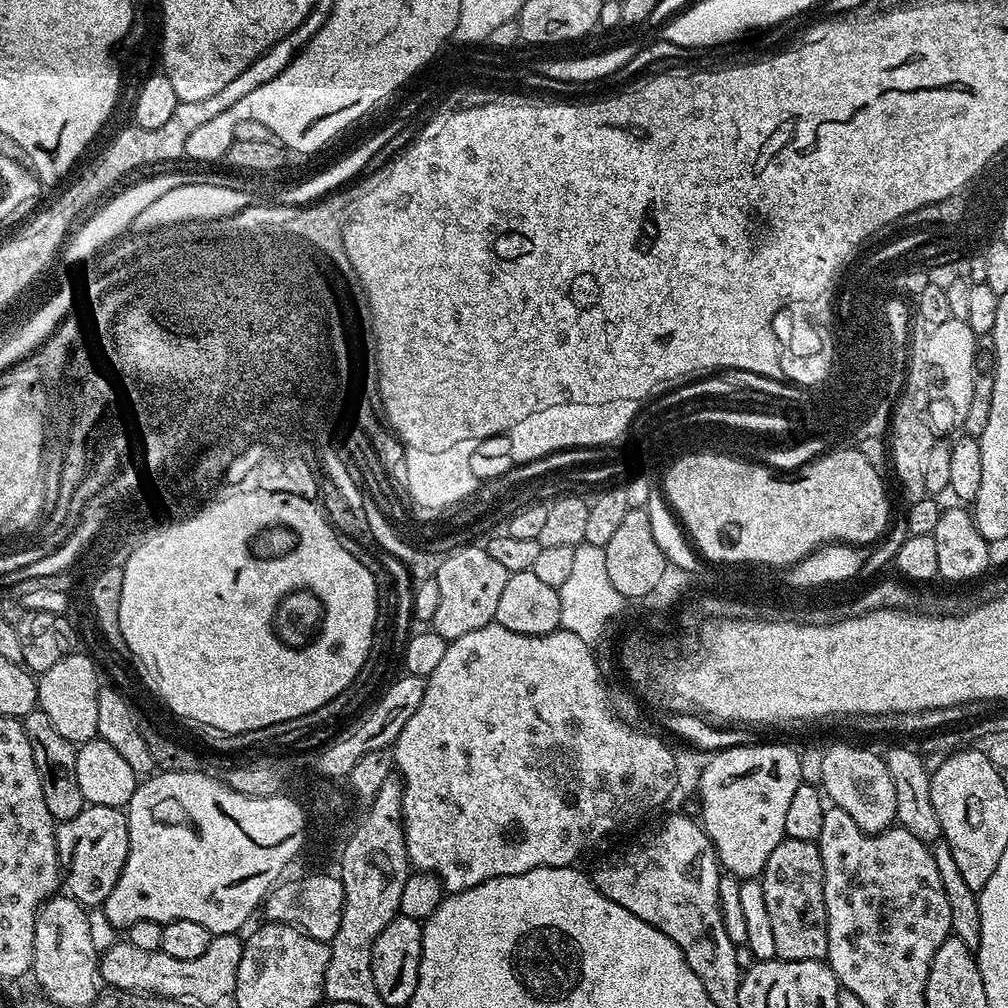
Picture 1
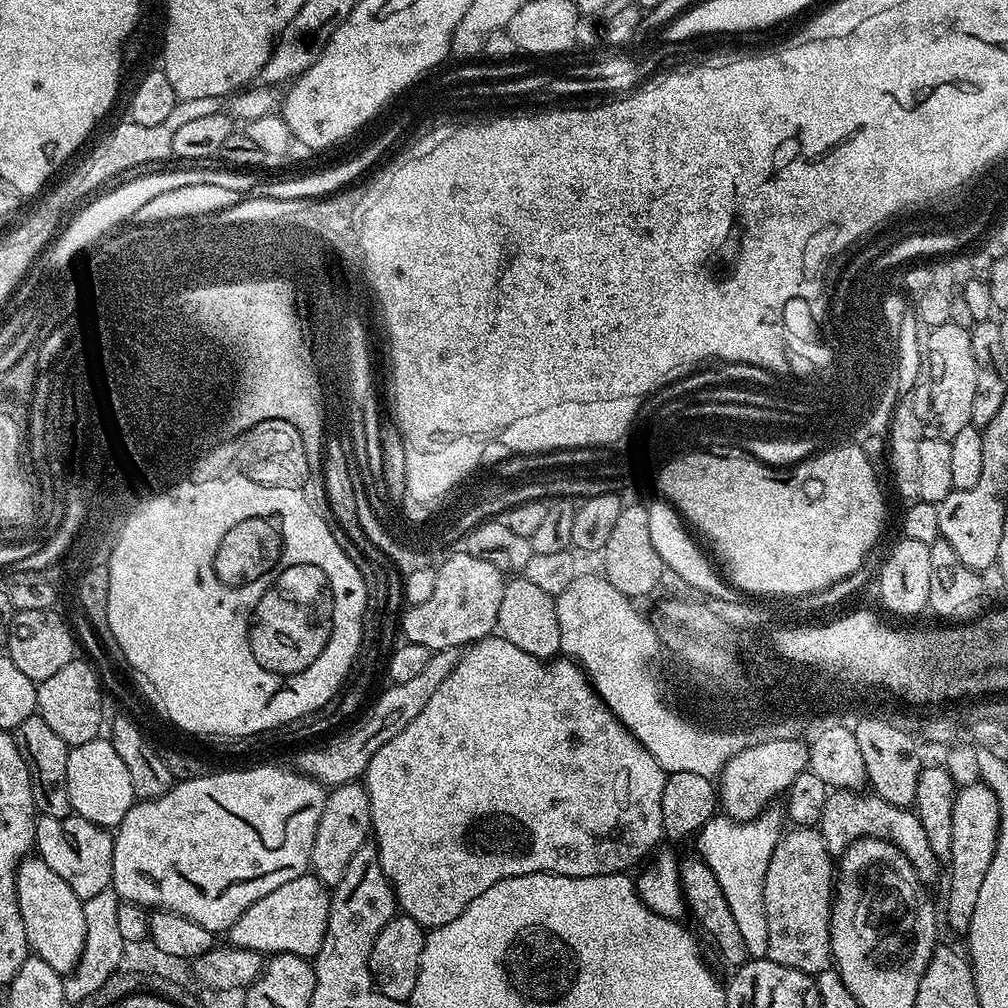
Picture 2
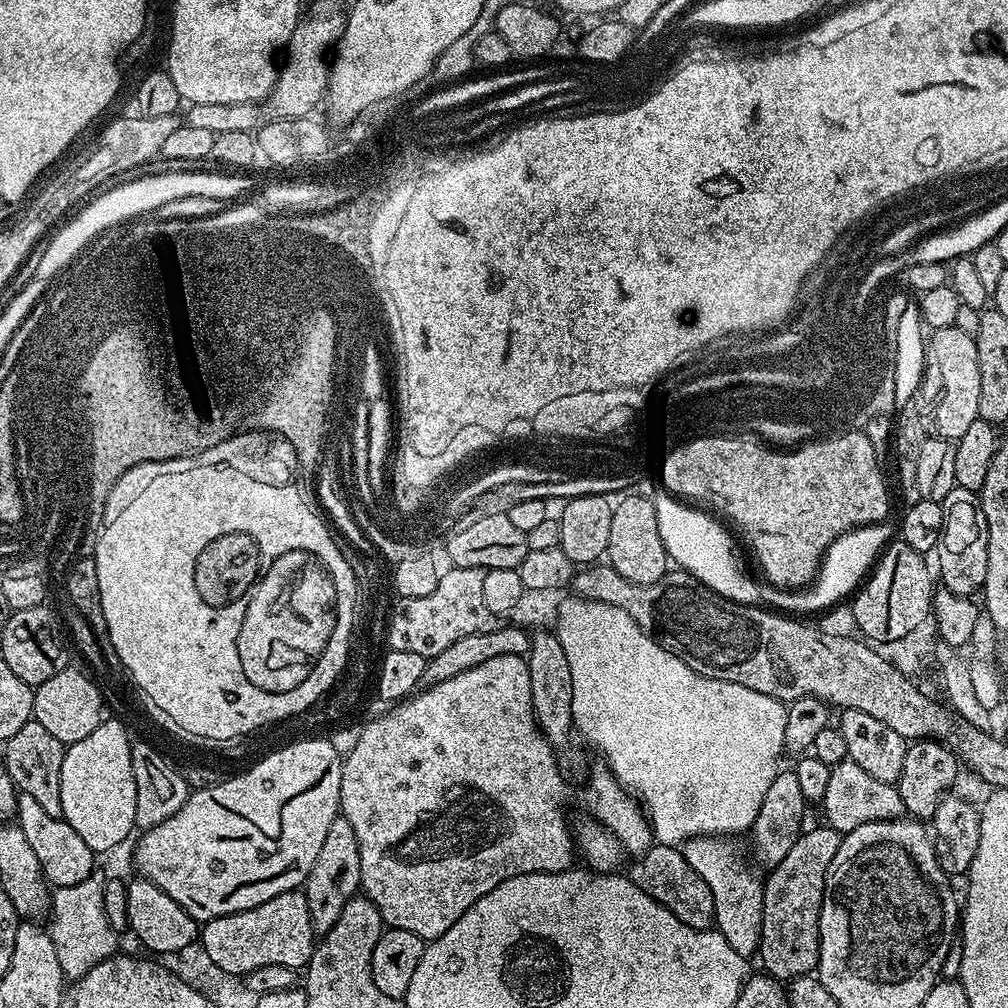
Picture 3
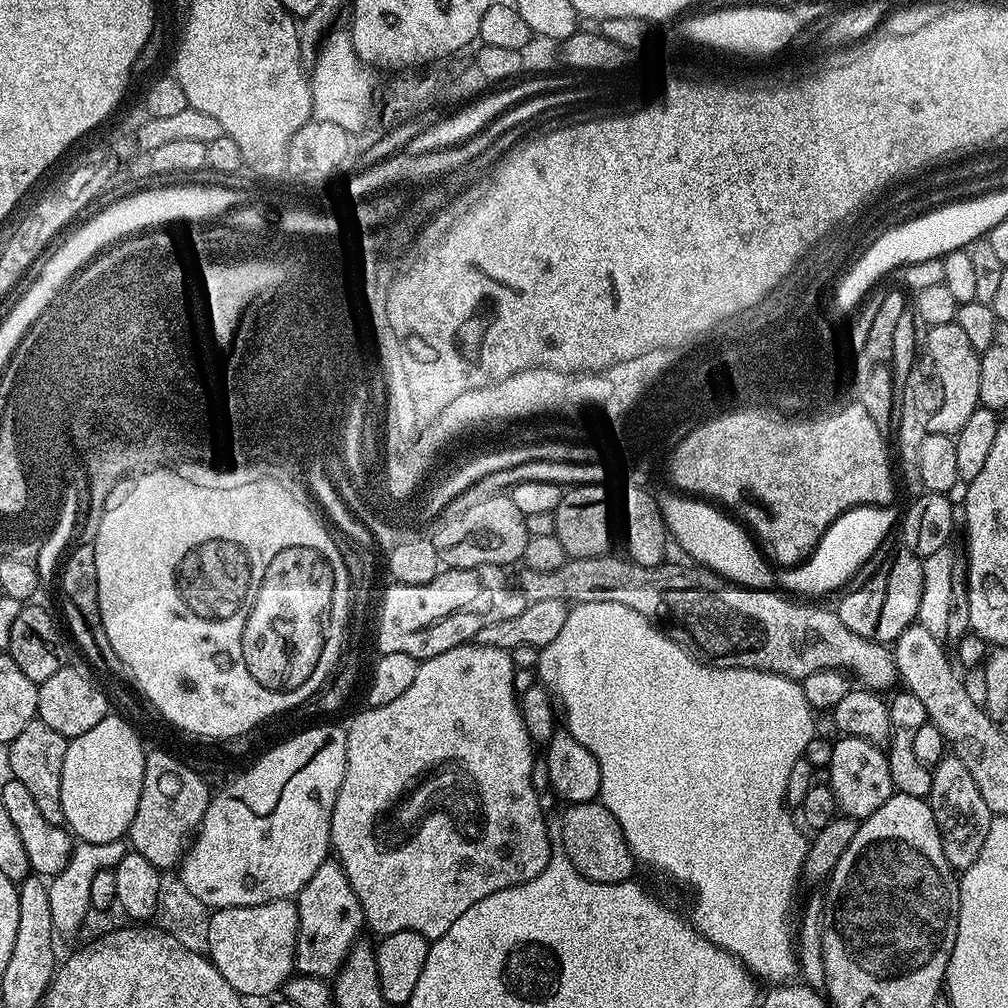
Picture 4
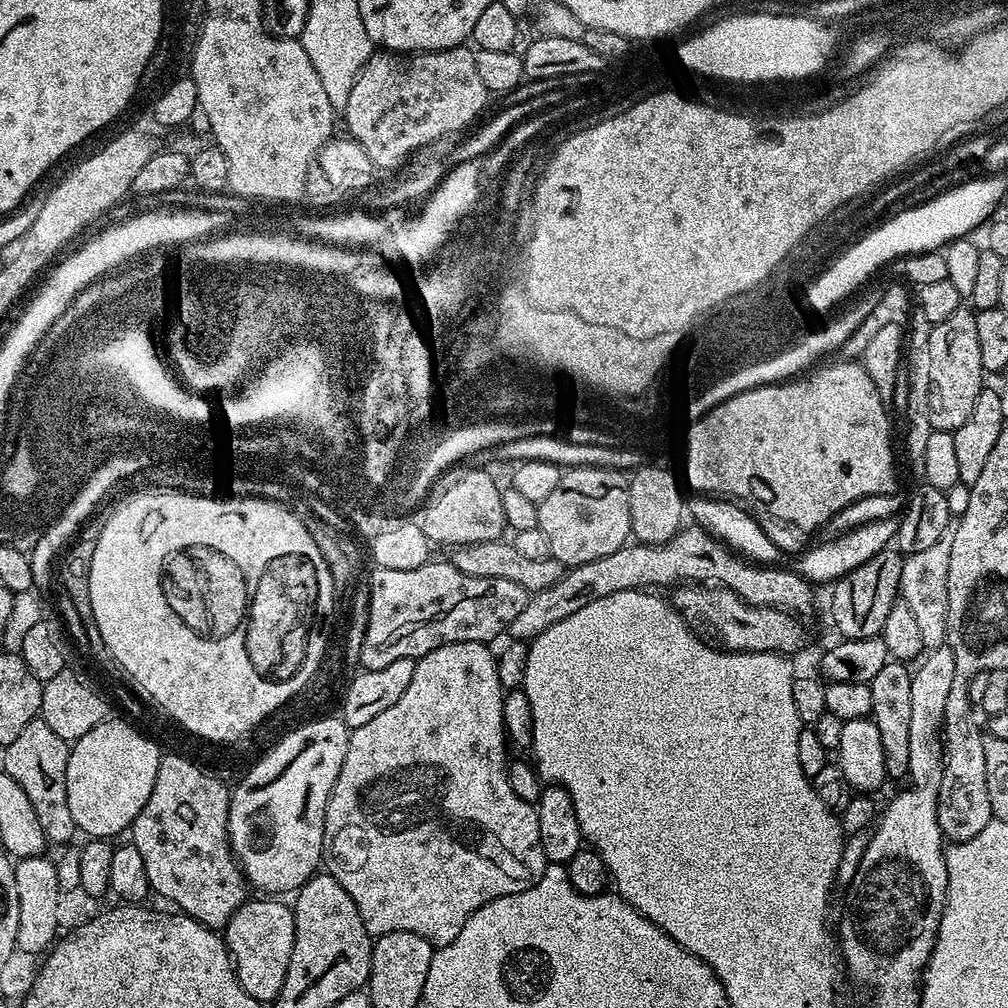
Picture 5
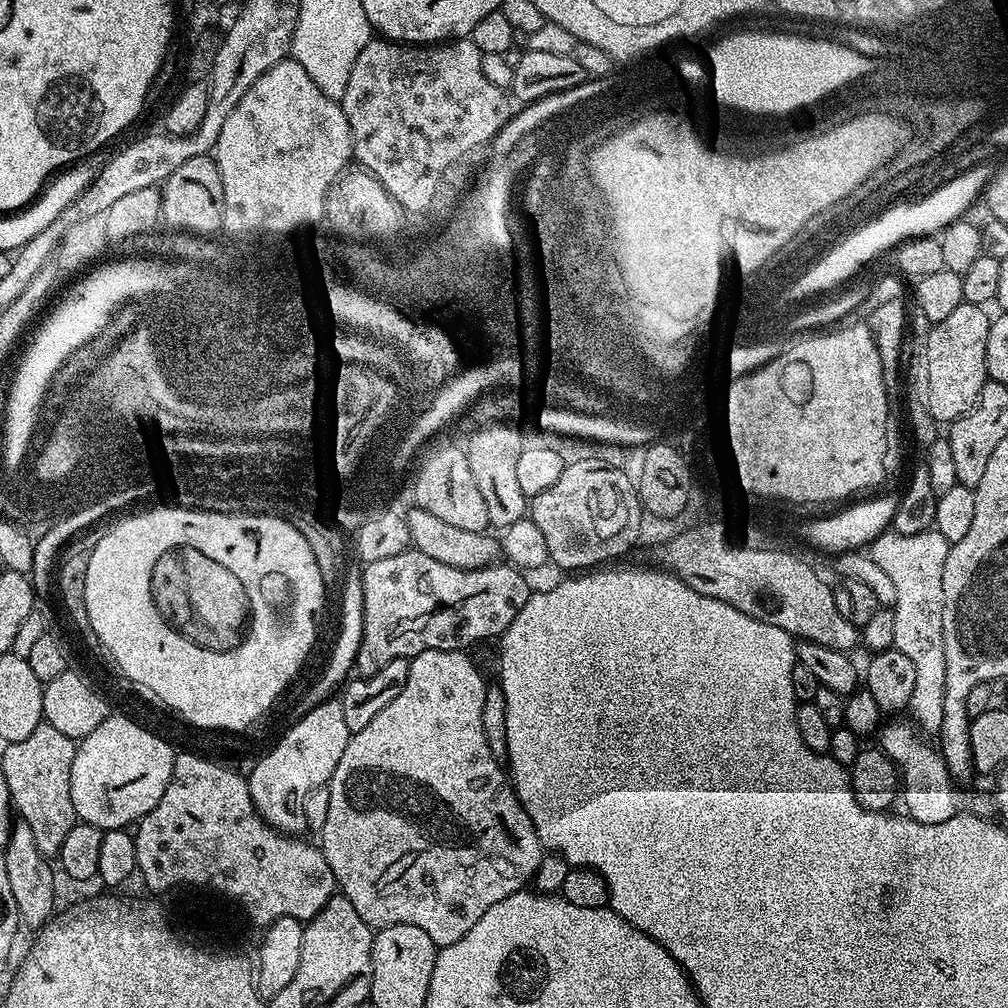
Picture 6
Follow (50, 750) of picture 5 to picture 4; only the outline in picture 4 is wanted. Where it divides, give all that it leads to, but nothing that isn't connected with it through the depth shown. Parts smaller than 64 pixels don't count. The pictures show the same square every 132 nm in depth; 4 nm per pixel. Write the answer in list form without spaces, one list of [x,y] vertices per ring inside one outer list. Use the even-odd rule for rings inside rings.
[[[39,718],[32,720],[18,738],[7,745],[8,768],[11,779],[22,782],[26,786],[30,798],[38,805],[38,814],[51,824],[64,824],[62,814],[62,762],[66,762],[66,746],[69,737],[58,734],[58,730],[50,730]]]

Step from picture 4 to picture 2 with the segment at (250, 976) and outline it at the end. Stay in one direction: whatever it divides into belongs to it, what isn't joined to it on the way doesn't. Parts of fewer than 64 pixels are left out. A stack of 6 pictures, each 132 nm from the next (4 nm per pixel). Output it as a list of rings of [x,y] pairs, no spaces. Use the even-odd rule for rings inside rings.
[[[305,874],[293,878],[291,882],[278,886],[278,890],[270,890],[266,898],[258,898],[258,902],[254,902],[254,906],[250,906],[250,910],[246,910],[246,914],[242,914],[242,918],[238,918],[238,922],[228,928],[227,943],[233,948],[245,948],[261,954],[298,954],[305,958],[315,958],[322,946],[322,938],[326,938],[331,901],[329,885],[322,883],[316,876]]]

